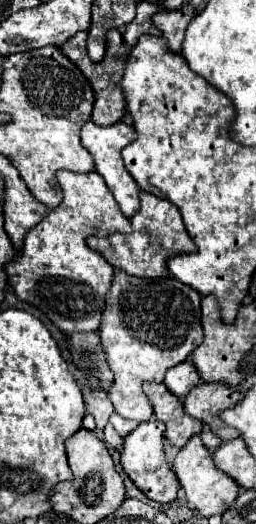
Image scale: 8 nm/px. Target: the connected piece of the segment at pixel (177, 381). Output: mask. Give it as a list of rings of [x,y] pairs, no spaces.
[[[184,361],[184,363],[168,369],[166,377],[164,377],[164,385],[178,399],[186,397],[188,391],[198,383],[200,383],[200,377],[198,377],[198,373],[196,373],[196,369],[194,369],[194,365],[190,361]]]

